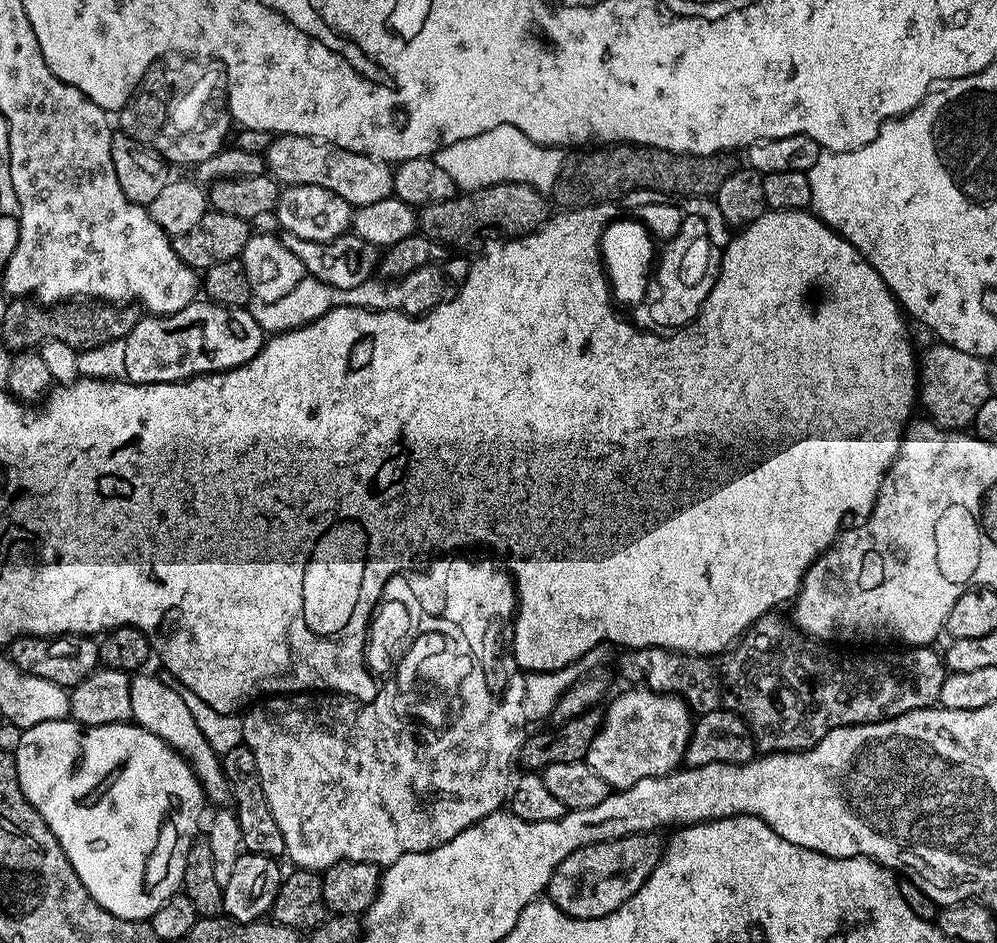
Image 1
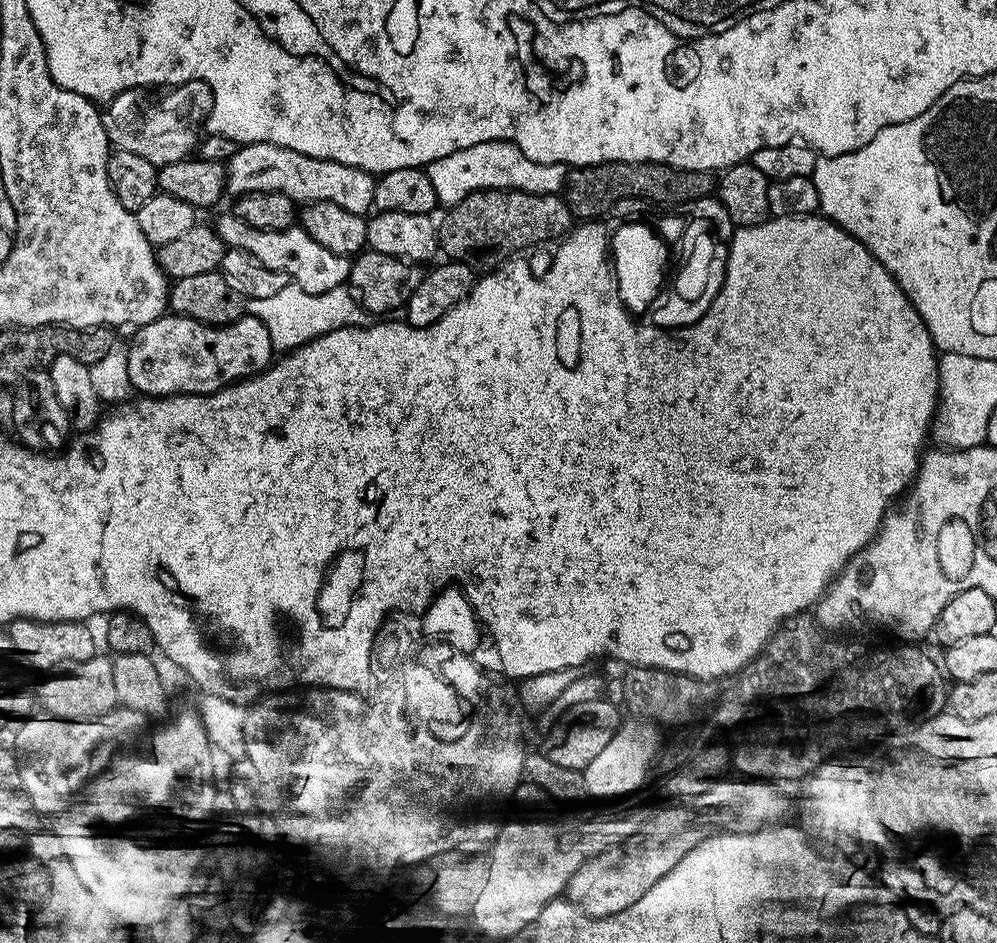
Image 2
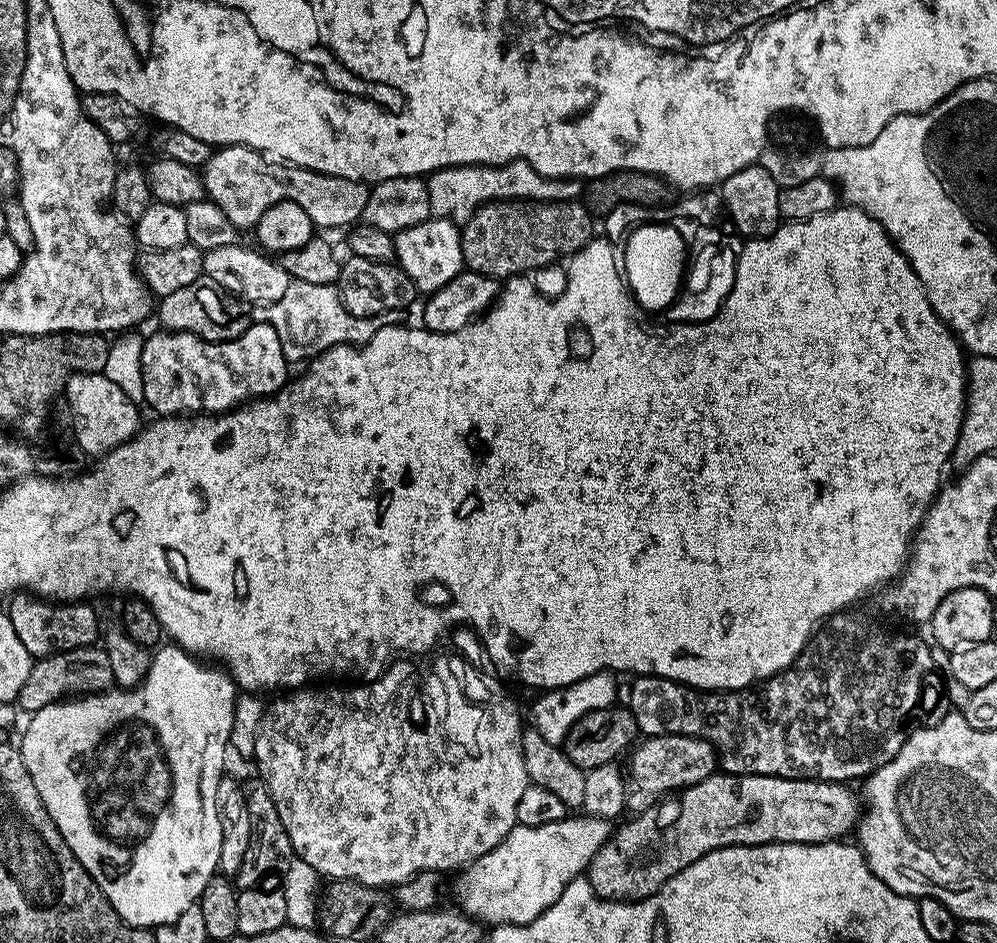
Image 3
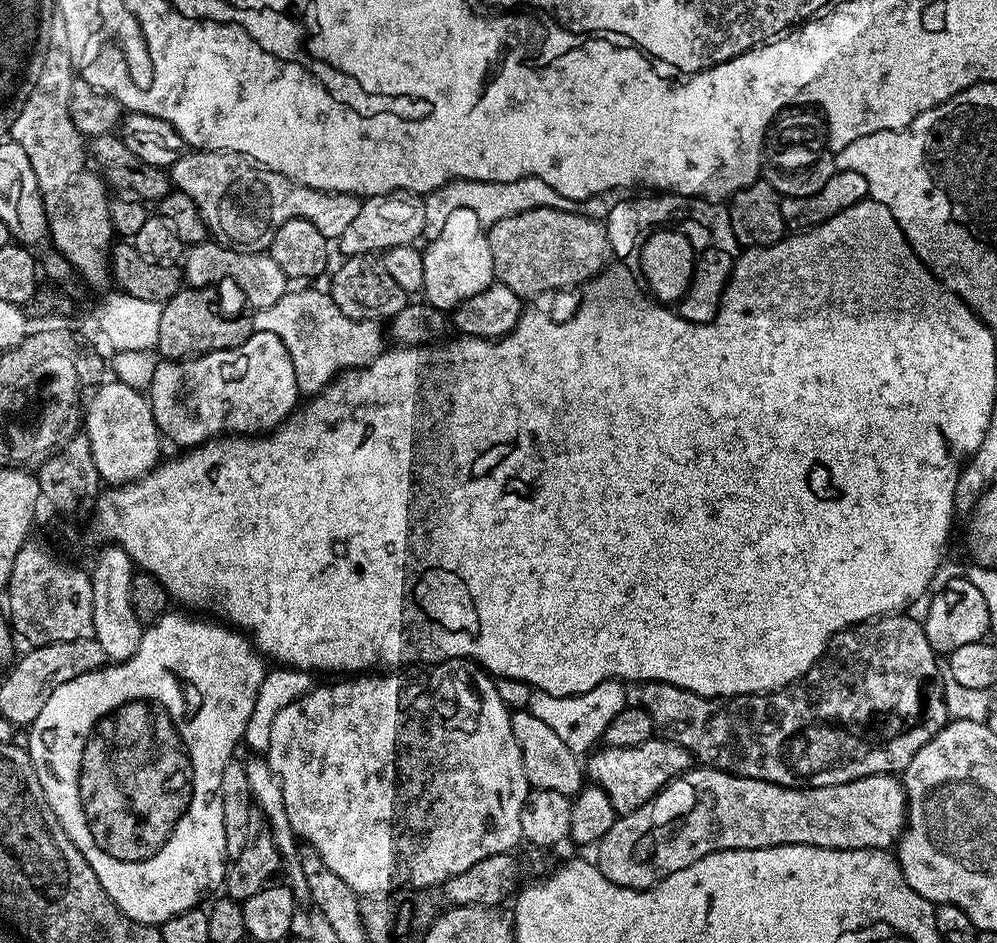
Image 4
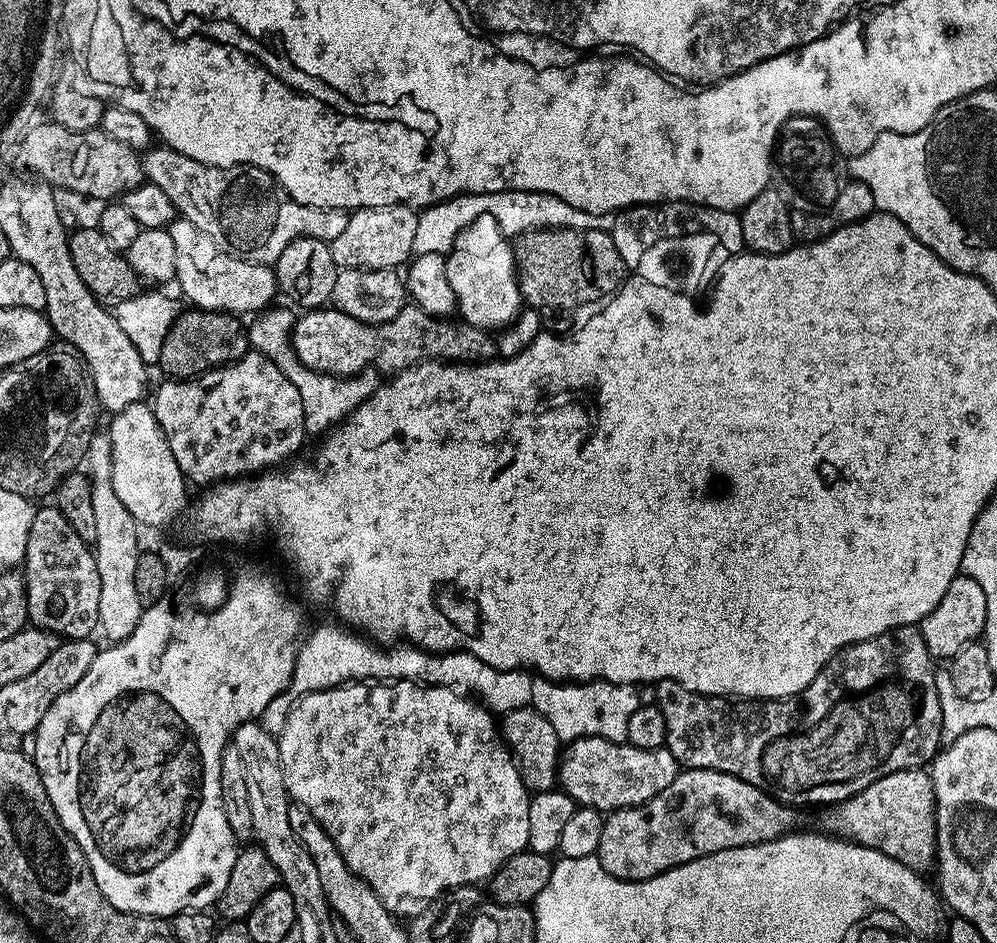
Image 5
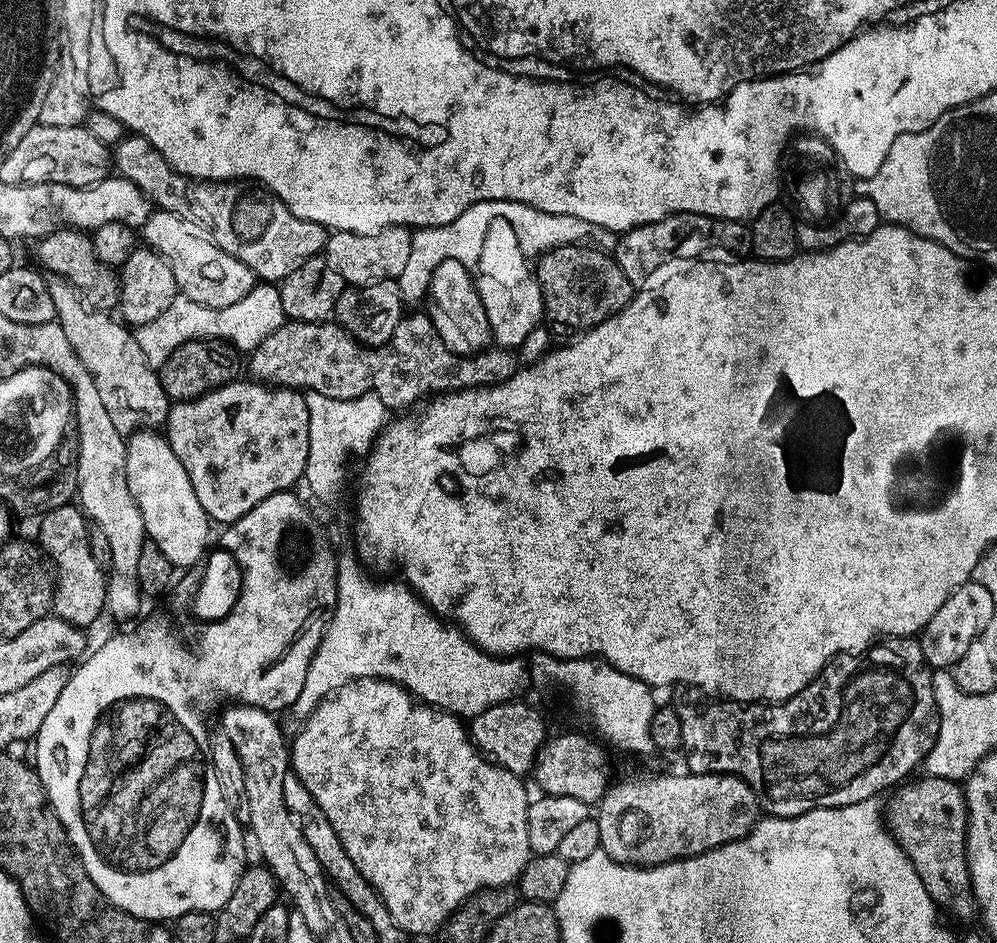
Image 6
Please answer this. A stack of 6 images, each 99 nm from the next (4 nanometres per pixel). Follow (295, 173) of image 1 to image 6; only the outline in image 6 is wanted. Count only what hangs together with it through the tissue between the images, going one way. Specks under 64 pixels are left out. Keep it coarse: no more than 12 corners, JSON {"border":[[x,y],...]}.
{"border":[[146,138],[114,168],[261,281],[323,253],[329,229],[242,180],[191,180]]}

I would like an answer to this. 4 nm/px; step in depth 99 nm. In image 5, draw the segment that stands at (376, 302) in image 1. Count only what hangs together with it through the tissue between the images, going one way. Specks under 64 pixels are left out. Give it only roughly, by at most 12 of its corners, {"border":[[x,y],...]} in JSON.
{"border":[[273,307],[251,322],[251,347],[270,357],[302,398],[304,431],[323,437],[382,383],[325,376],[292,350],[293,313]]}

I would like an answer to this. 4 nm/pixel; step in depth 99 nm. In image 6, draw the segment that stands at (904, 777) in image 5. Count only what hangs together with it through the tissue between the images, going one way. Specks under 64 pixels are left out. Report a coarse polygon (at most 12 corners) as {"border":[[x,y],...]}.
{"border":[[897,787],[886,827],[937,909],[977,915],[964,789]]}

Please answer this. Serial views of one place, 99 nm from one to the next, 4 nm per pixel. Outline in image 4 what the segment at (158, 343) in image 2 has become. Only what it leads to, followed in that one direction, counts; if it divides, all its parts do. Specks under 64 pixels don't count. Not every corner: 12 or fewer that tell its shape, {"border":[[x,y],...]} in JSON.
{"border":[[278,334],[161,359],[146,395],[191,450],[272,432],[302,393]]}

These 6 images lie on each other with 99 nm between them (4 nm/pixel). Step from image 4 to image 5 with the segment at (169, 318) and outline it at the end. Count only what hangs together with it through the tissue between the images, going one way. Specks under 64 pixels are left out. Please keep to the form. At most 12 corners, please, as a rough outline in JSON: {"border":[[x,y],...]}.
{"border":[[179,313],[157,367],[189,380],[250,350],[233,313]]}

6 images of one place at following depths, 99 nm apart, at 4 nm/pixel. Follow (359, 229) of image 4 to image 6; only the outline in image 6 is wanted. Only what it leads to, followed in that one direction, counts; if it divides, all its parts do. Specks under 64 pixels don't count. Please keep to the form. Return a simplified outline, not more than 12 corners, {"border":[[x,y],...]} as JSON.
{"border":[[333,231],[322,255],[345,285],[396,280],[412,232]]}

